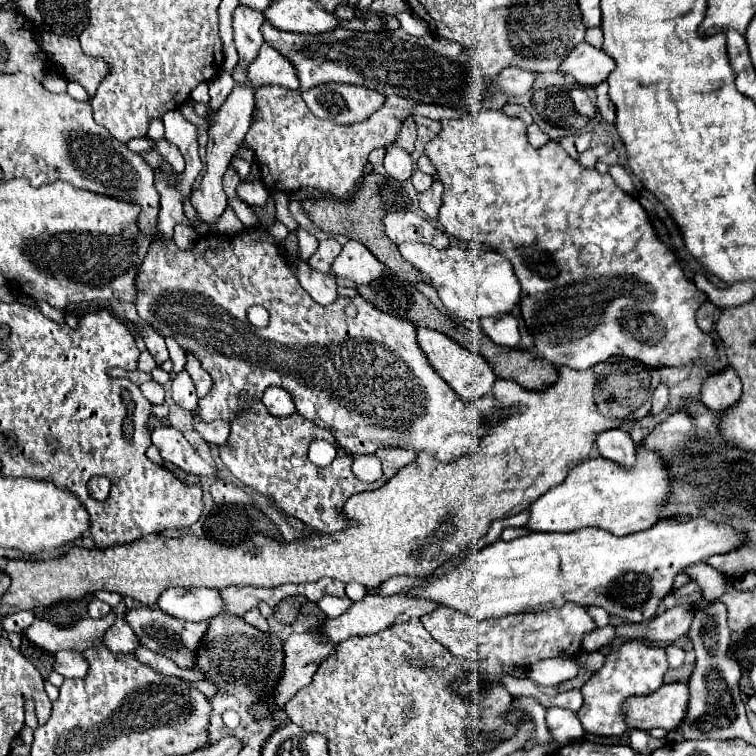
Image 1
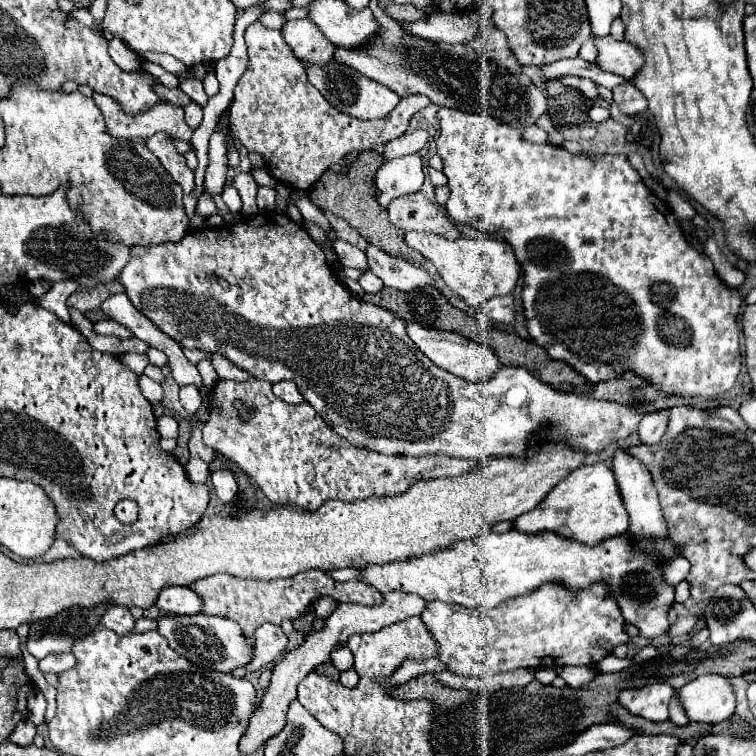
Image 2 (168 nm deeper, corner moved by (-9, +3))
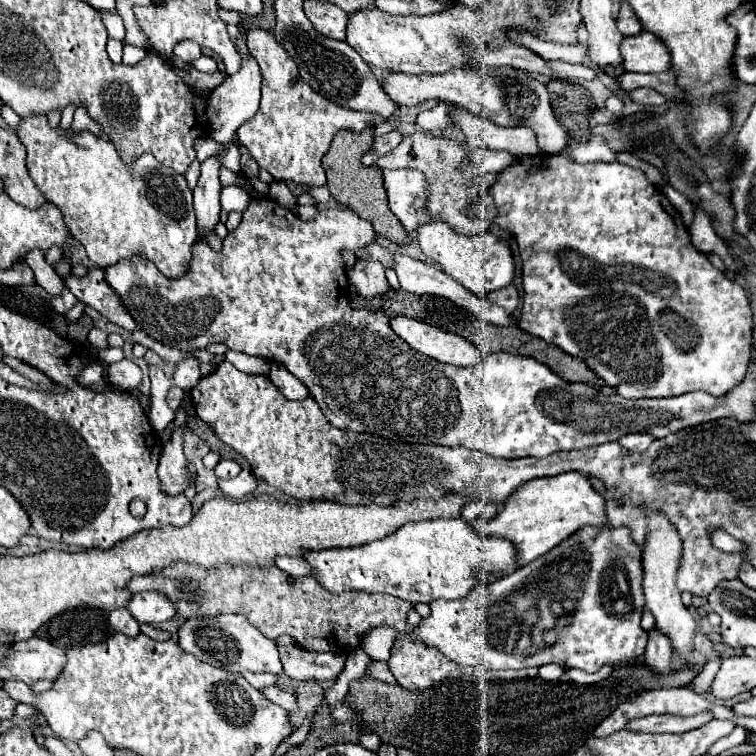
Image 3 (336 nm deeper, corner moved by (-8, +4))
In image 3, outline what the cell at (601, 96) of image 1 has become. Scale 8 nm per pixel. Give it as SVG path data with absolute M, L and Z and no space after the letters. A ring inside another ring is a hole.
M635 89L629 95L631 95L633 101L643 103L643 105L661 105L661 103L665 103L665 97L659 91L653 91L653 89Z

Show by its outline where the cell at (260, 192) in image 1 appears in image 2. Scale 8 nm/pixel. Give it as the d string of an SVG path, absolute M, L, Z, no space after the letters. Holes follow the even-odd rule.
M242 172L242 174L238 174L234 178L234 188L240 192L240 198L244 202L240 214L244 218L258 214L258 208L256 208L256 182L254 182L254 178L248 172Z

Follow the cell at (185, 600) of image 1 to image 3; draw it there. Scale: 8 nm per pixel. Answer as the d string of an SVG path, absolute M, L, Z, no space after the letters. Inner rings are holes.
M143 591L143 593L135 593L131 597L131 601L127 603L127 611L139 621L139 623L163 623L169 621L173 617L177 617L177 611L173 607L173 603L163 597L161 593L155 591Z

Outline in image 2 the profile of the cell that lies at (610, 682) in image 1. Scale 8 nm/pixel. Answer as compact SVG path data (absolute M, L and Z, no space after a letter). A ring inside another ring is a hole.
M656 682L636 690L622 690L620 704L634 716L652 722L664 722L668 720L668 704L672 696L674 696L674 688L670 684Z

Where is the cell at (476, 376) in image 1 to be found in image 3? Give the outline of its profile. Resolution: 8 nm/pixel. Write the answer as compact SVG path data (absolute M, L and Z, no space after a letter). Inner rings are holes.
M393 317L391 329L415 351L457 367L471 367L481 361L481 351L467 339L431 327L409 317Z

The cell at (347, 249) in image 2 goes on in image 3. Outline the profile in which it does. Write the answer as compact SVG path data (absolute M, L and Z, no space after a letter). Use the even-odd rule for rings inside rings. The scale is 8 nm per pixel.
M361 259L349 273L349 283L355 287L357 295L371 299L371 297L381 297L391 289L391 285L387 283L385 277L385 269L379 261L373 259Z

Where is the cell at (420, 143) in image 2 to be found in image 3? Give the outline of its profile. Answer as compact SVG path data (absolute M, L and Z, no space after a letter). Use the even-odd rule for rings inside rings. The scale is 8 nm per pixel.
M397 129L385 133L385 135L381 135L381 137L375 137L371 149L369 149L369 151L363 155L363 159L361 159L363 165L375 165L379 157L383 157L383 155L389 153L391 149L395 149L401 141L403 141L403 133L397 131Z

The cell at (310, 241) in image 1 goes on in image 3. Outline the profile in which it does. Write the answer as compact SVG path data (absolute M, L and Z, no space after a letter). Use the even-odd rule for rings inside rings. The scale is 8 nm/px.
M311 187L311 189L309 189L309 193L315 197L317 207L325 207L325 205L327 205L327 201L331 199L331 193L329 193L329 189L327 189L327 187Z

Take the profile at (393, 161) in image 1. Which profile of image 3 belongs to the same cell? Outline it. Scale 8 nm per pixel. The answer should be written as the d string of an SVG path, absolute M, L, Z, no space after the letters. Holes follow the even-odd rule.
M383 169L389 207L407 233L415 233L419 225L437 221L427 213L429 185L417 169Z

